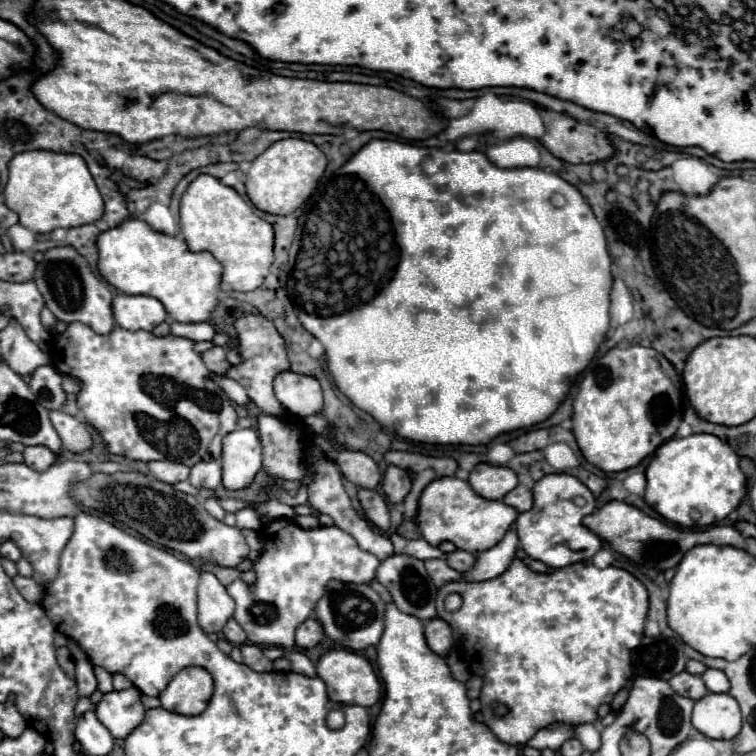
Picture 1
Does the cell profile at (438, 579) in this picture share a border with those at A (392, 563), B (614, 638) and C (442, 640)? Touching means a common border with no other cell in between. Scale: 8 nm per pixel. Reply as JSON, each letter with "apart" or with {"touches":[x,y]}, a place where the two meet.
{"A":{"touches":[430,577]},"B":{"touches":[450,581]},"C":"apart"}

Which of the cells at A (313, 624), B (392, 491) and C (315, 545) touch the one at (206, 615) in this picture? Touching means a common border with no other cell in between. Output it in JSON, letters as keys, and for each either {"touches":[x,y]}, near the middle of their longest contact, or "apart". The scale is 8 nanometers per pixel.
{"A":"apart","B":"apart","C":{"touches":[232,599]}}

